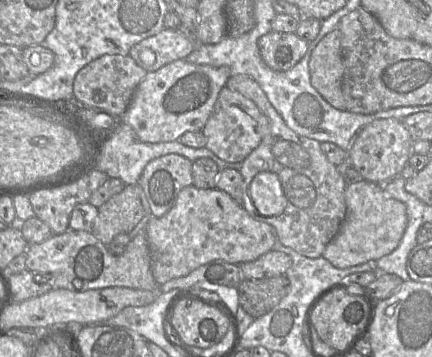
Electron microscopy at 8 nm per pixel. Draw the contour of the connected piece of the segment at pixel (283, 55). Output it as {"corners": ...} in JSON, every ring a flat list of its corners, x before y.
{"corners":[[270,31,258,40,262,60,274,71,293,68,304,57,308,44,296,33,275,31]]}

